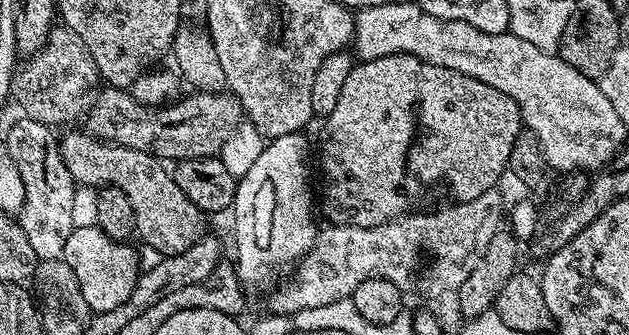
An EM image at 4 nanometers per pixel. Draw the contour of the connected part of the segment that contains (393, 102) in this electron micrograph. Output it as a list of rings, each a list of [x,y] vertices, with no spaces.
[[[388,55],[354,62],[351,73],[347,73],[347,81],[339,92],[339,102],[329,115],[324,116],[325,132],[321,135],[321,171],[325,174],[325,196],[320,196],[319,207],[325,210],[330,224],[339,227],[374,227],[383,225],[392,219],[400,219],[410,210],[413,198],[424,187],[432,183],[446,183],[452,198],[456,202],[475,201],[475,197],[494,190],[498,186],[501,174],[506,174],[511,145],[515,145],[515,137],[523,130],[519,105],[507,97],[507,93],[499,93],[499,89],[491,89],[491,85],[483,85],[483,81],[475,81],[475,77],[467,77],[463,73],[455,73],[455,69],[443,69],[443,65],[431,65],[427,60],[414,55]]]

